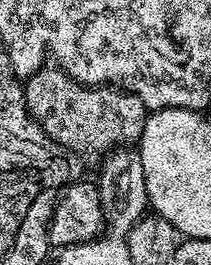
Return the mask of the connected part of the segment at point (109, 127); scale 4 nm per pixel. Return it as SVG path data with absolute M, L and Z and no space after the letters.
M46 64L25 79L26 109L43 132L71 155L101 159L112 150L137 143L144 132L148 111L140 96L109 84L85 86L57 65Z

